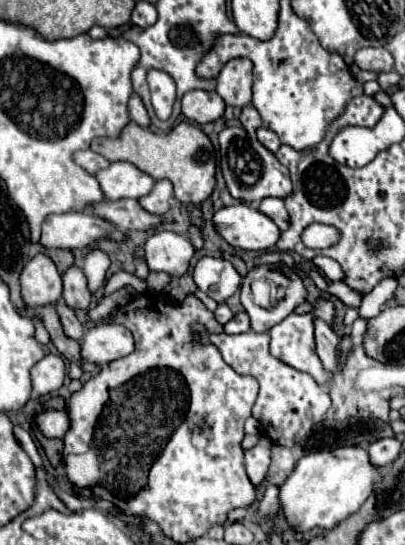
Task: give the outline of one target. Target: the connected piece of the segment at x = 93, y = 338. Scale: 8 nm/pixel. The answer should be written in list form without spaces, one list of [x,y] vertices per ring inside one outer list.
[[[103,322],[95,328],[87,330],[81,340],[81,356],[83,360],[105,366],[117,358],[123,358],[133,352],[133,336],[125,326]]]

